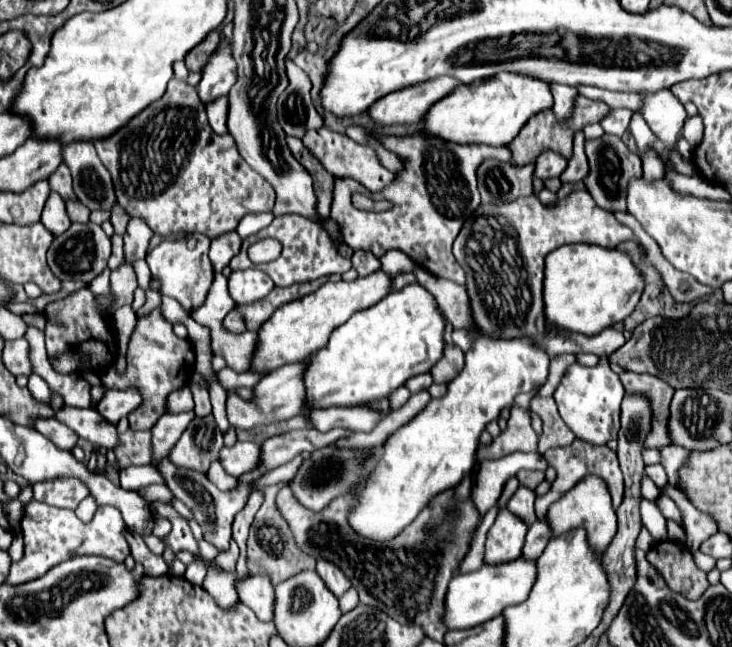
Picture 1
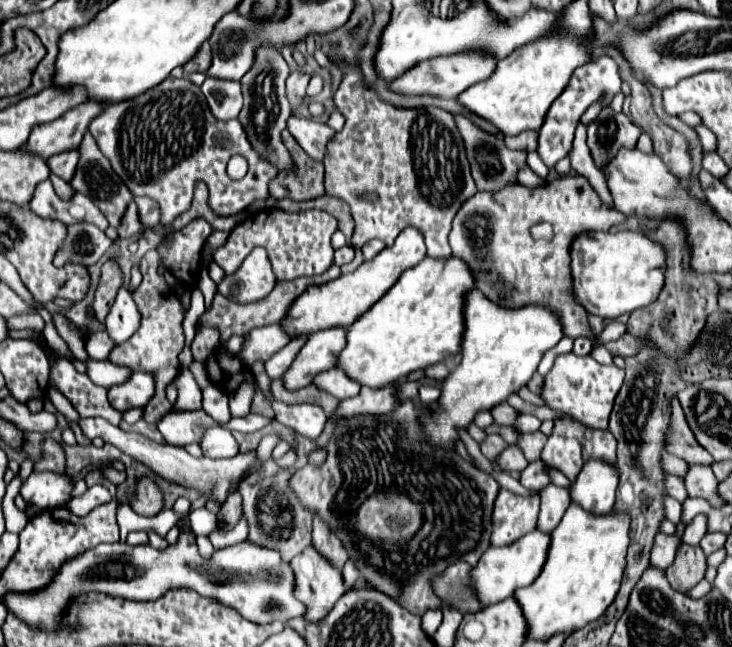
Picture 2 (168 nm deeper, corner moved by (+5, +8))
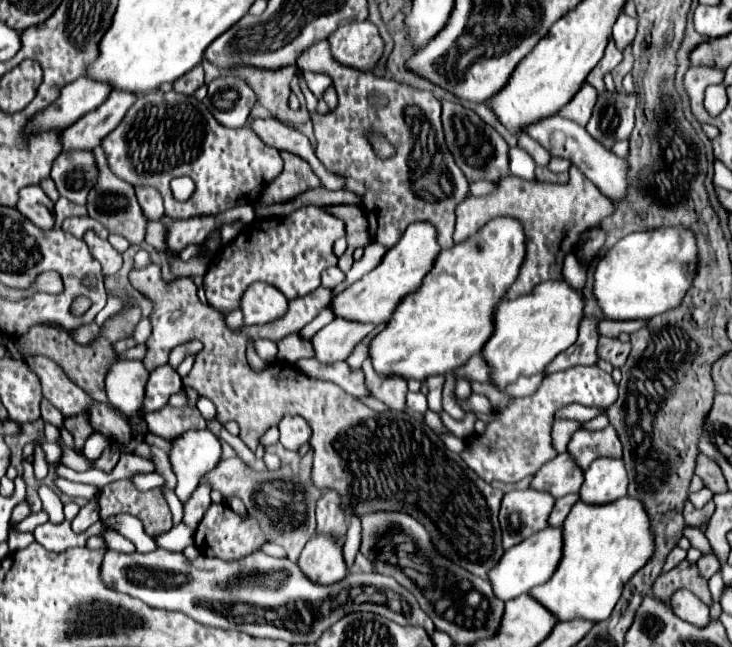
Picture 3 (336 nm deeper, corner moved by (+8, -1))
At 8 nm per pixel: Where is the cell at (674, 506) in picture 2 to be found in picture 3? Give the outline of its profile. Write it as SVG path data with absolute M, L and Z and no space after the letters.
M685 528L683 532L689 540L691 540L691 546L697 548L701 554L713 554L713 548L709 544L709 540L705 538L705 534L701 530L691 530L691 528Z

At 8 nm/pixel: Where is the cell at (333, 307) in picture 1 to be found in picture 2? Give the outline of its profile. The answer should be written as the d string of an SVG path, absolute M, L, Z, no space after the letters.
M410 227L404 229L398 235L398 239L392 247L386 247L374 259L364 261L354 273L340 275L338 279L324 283L324 285L308 287L302 293L302 297L298 297L290 305L288 313L282 317L282 321L280 321L282 331L290 339L294 339L294 337L300 337L300 335L308 337L308 335L318 333L322 329L350 325L350 321L360 317L368 307L372 307L398 281L402 271L418 265L422 261L422 257L426 257L426 245L422 241L422 235L416 233L416 229L410 229Z

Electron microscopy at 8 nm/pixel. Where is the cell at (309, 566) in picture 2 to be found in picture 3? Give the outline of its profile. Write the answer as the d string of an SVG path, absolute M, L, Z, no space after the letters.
M315 534L303 548L299 558L299 568L313 582L339 582L347 574L343 558L343 538L333 538L327 534Z

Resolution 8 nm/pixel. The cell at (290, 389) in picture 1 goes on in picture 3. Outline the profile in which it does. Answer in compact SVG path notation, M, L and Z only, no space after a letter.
M335 318L331 324L327 324L313 336L311 342L315 346L315 358L327 364L345 360L373 328L375 326L371 322L353 322L345 318Z

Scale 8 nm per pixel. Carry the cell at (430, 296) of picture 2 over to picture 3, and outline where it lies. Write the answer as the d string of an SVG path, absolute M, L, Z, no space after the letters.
M493 218L465 242L443 250L419 292L409 294L387 320L387 328L371 340L373 368L379 374L399 374L407 380L425 380L431 374L461 368L491 338L495 310L519 276L523 258L525 234L517 218Z

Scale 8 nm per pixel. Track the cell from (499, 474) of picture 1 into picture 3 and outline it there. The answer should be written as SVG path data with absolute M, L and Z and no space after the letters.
M623 496L603 506L579 500L563 522L563 562L549 582L531 590L531 596L559 620L585 618L601 622L611 616L623 586L651 560L653 552L655 536L637 498Z

